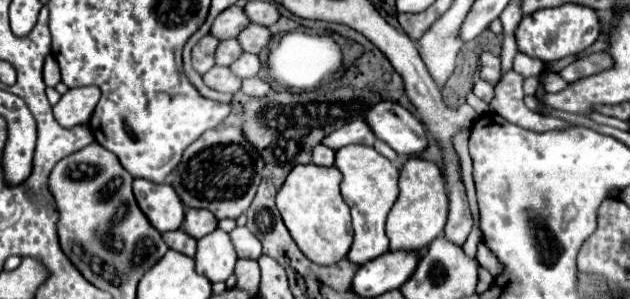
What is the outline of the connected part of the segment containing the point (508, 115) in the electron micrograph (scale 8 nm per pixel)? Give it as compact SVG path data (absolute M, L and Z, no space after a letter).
M510 69L500 79L500 83L496 85L496 95L490 103L490 111L498 113L506 121L520 125L524 129L530 129L530 131L554 131L554 129L574 127L574 123L568 123L564 119L530 111L524 105L524 91L518 85L518 81L524 81L524 77L520 73L516 73L514 69Z

